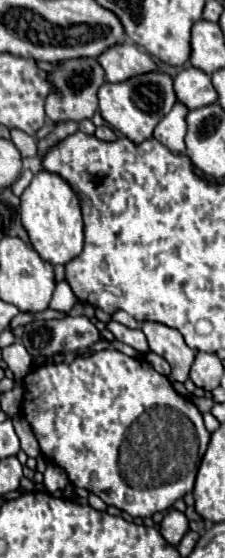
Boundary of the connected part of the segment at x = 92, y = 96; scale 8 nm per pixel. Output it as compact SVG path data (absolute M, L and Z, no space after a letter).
M94 58L68 60L50 74L50 80L60 90L60 94L50 94L46 98L46 116L52 122L82 122L94 116L94 112L98 110L98 88L104 84L104 70Z

